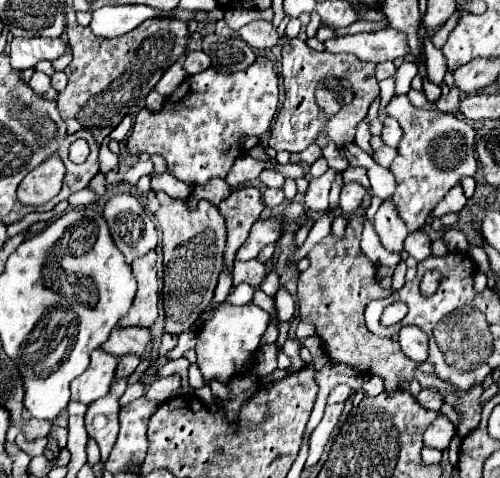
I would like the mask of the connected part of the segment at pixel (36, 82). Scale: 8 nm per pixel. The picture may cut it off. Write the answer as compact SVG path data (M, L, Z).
M34 71L29 82L30 87L40 95L44 95L47 99L54 101L58 93L51 87L50 77L42 72Z

